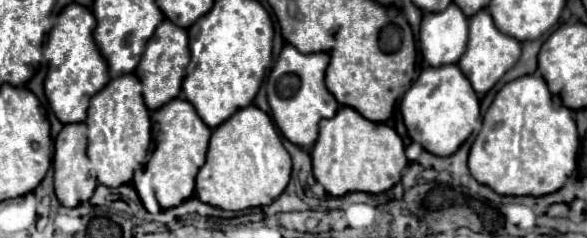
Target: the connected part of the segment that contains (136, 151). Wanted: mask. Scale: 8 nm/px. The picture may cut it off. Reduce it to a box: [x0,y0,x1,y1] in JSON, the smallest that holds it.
[83,74,163,214]

